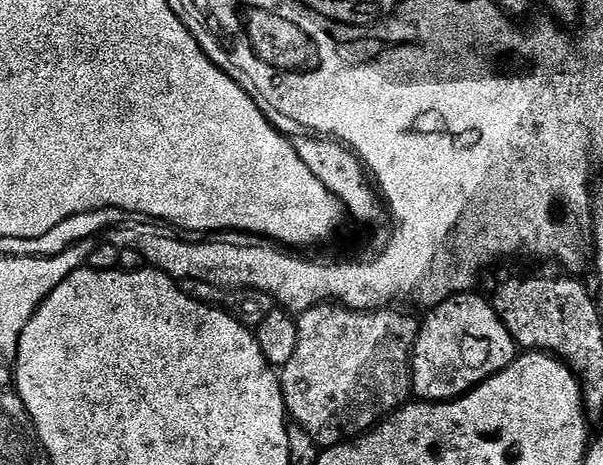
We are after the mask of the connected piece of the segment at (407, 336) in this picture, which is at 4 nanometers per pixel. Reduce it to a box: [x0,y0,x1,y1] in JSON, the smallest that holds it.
[280,302,421,448]

